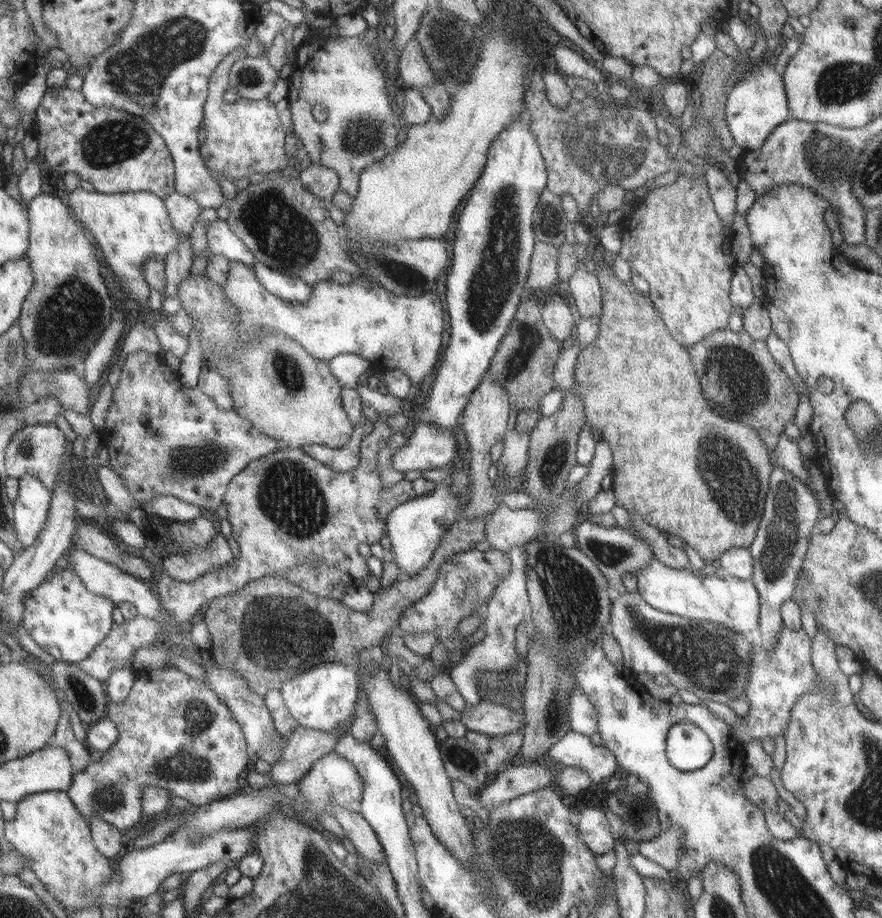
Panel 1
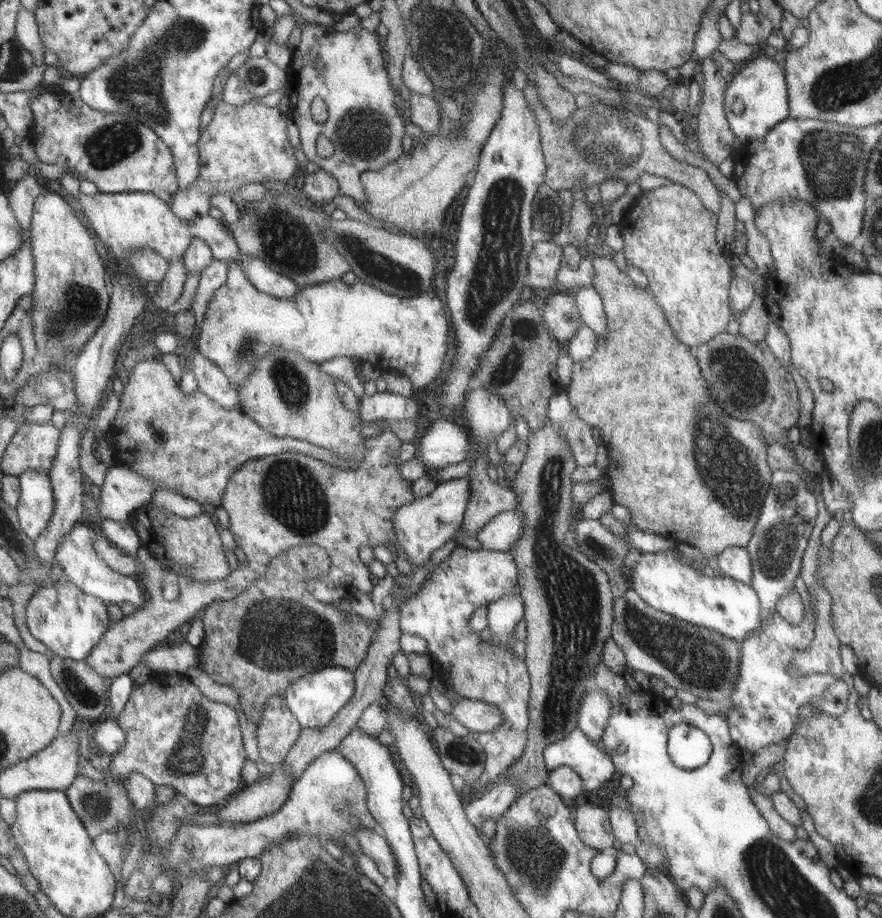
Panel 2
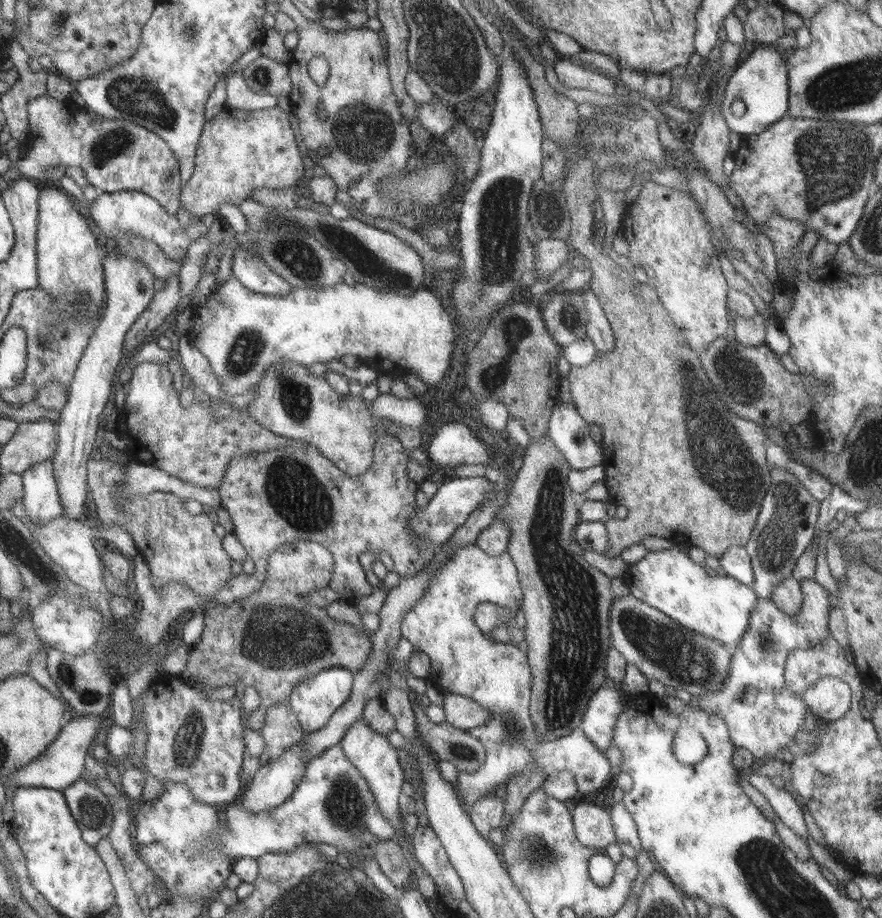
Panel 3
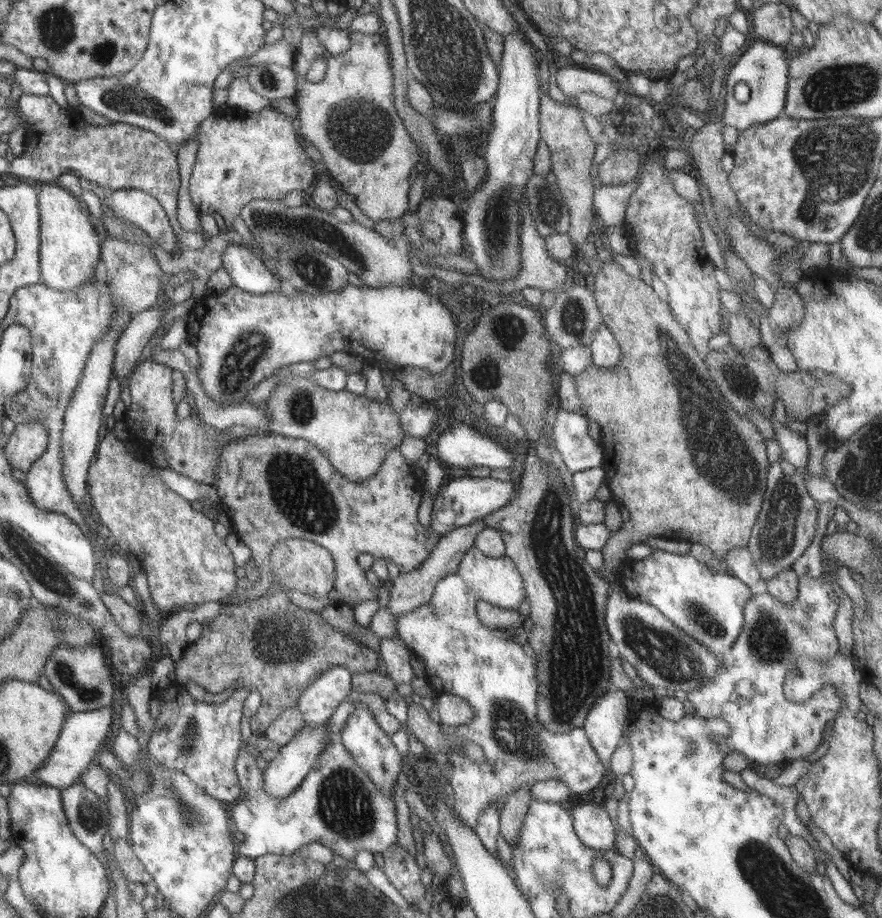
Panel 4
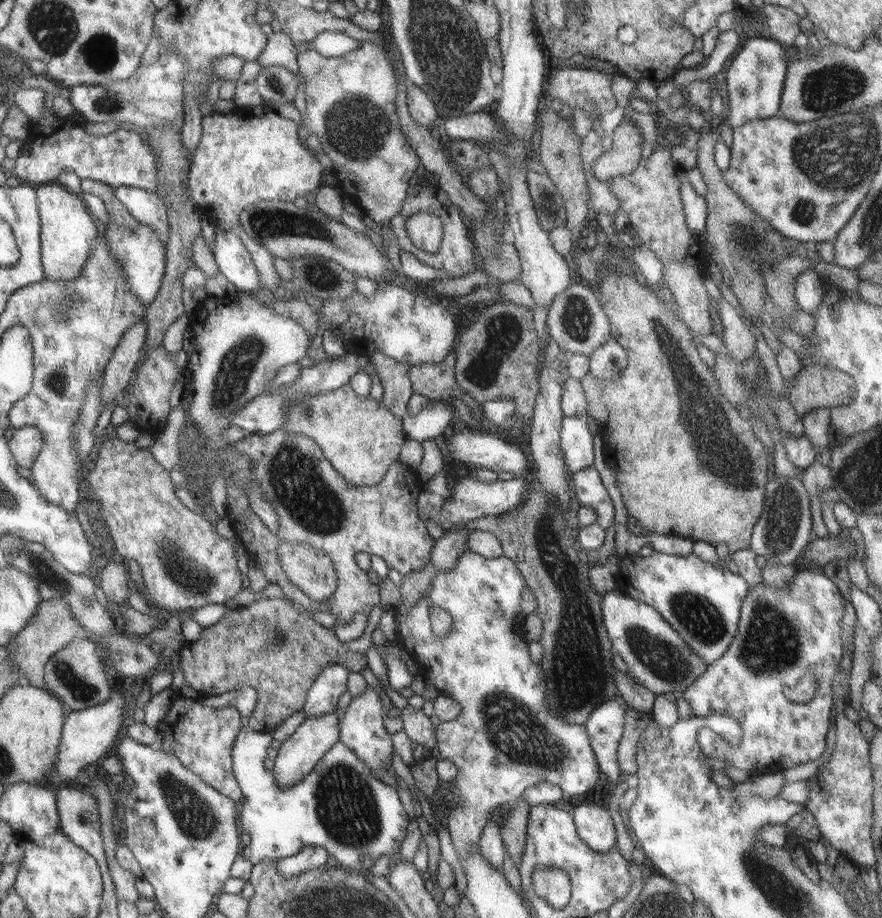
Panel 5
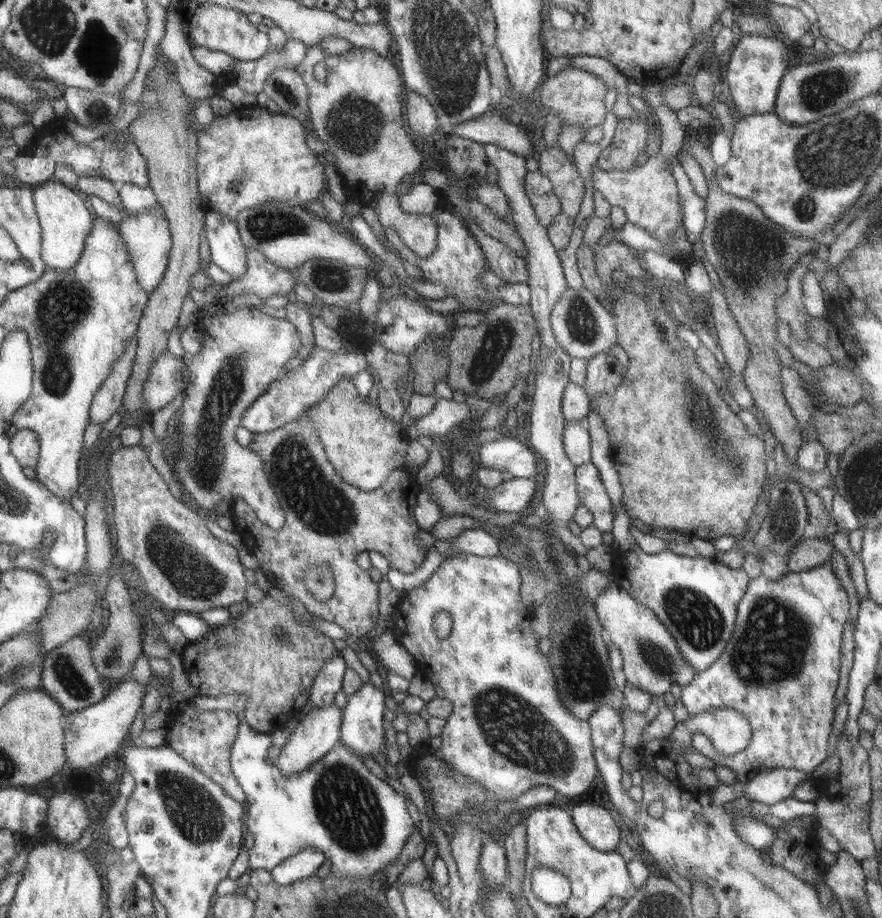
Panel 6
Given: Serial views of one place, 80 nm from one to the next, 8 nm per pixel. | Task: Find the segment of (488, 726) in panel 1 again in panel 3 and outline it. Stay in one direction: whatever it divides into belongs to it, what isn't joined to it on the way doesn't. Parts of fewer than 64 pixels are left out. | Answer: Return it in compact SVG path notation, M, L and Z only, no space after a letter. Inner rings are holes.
M445 693L443 702L445 721L463 731L478 728L492 718L492 715L480 707L480 704L459 694Z

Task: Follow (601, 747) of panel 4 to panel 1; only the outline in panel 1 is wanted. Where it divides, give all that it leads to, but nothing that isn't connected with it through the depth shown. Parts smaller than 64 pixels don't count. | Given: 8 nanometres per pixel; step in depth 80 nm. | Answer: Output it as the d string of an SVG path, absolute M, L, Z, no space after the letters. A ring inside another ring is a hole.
M578 689L571 690L568 719L571 722L571 729L584 736L590 737L598 732L598 712L592 706L588 695Z

